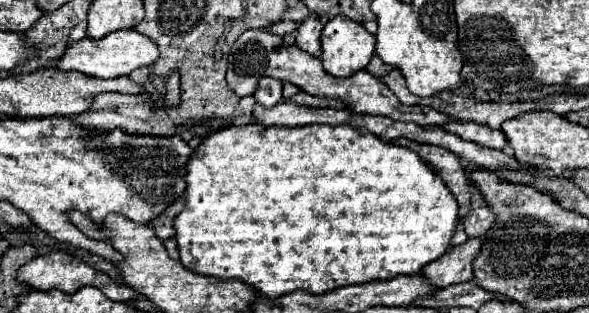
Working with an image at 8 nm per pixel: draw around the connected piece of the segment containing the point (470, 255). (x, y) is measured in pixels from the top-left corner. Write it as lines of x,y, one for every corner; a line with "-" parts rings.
468,238
464,244
452,246
446,250
446,254
442,254
434,262
426,264
420,270
420,274
424,278
428,278
428,282
434,288
446,288
450,284
468,282
474,278
472,260
476,258
480,244
482,244
480,238

